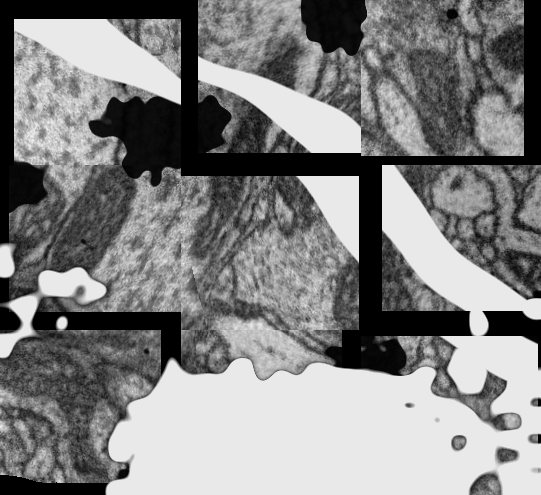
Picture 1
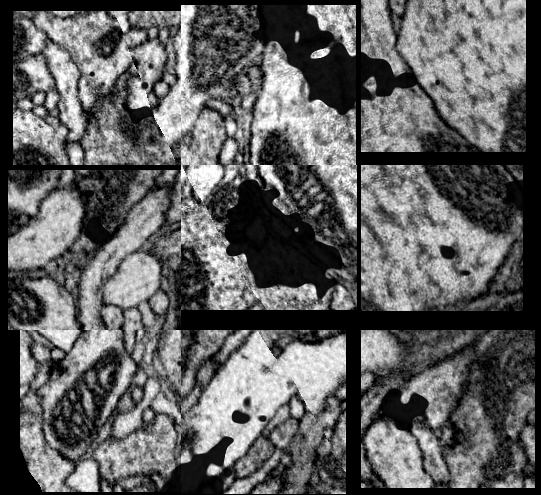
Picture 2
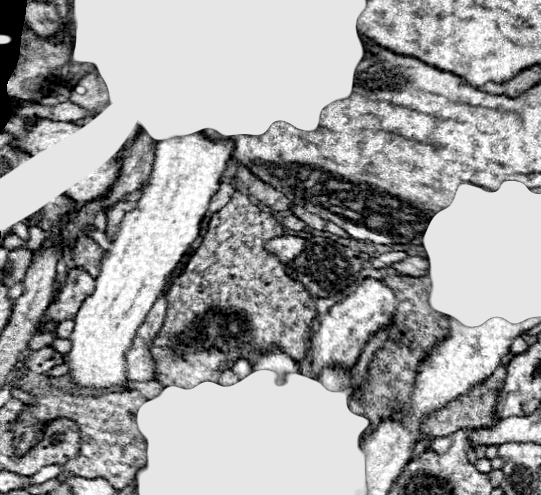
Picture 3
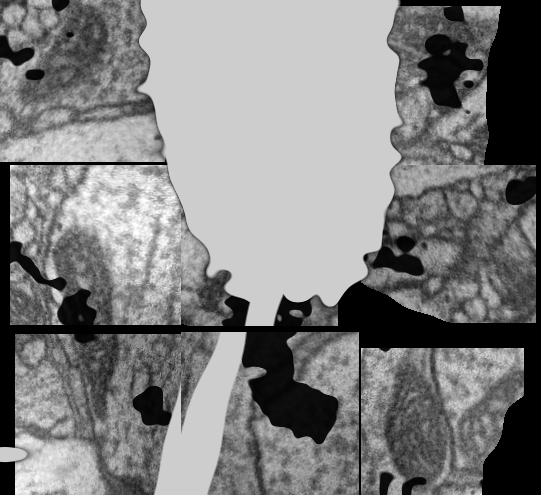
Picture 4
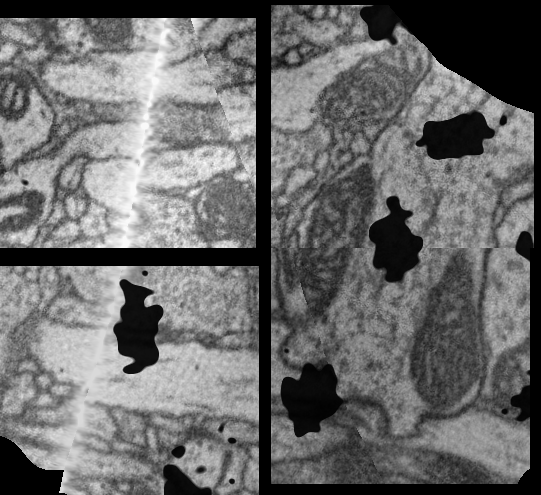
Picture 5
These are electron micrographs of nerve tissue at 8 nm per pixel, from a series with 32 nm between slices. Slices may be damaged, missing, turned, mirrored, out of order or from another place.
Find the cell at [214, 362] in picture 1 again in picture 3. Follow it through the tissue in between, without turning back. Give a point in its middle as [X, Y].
[114, 215]

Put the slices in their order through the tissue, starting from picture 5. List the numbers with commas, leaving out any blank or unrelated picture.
5, 3, 4, 2, 1

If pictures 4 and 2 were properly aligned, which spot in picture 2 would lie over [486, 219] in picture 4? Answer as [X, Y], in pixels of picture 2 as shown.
[311, 431]

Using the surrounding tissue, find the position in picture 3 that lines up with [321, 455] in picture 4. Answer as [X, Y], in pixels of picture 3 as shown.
[463, 16]

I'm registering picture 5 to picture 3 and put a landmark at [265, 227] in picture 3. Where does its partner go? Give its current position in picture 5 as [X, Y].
[236, 281]

